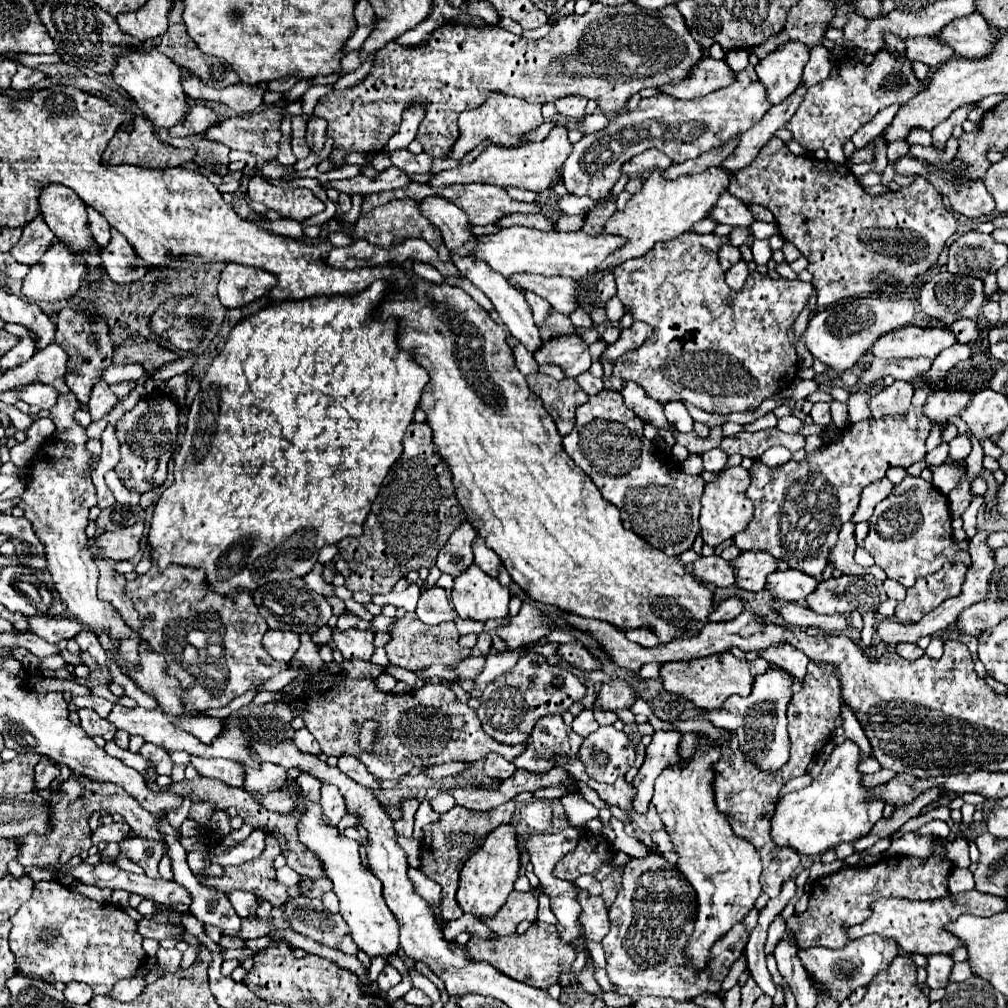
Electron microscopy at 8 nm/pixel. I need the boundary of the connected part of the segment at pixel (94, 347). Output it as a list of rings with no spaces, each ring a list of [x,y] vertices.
[[[79,301],[75,309],[65,307],[57,315],[57,333],[55,333],[57,343],[69,355],[65,383],[75,393],[77,401],[83,403],[83,405],[89,403],[91,389],[101,379],[103,369],[107,369],[111,365],[111,357],[113,357],[113,343],[111,343],[111,339],[107,335],[107,325],[105,325],[105,321],[101,317],[93,317],[91,315],[93,311],[95,311],[95,305],[89,303],[89,301]]]

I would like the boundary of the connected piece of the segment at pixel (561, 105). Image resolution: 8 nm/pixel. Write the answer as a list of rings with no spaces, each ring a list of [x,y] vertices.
[[[573,95],[573,97],[565,97],[561,101],[555,101],[557,111],[561,115],[577,119],[577,123],[583,123],[583,119],[585,119],[585,105],[587,105],[587,99],[581,95]]]

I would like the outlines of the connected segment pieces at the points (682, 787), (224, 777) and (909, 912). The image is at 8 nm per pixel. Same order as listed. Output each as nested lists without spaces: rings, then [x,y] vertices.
[[[707,737],[701,739],[701,751],[689,761],[681,761],[671,769],[665,769],[655,781],[653,805],[667,829],[673,843],[673,851],[679,855],[677,869],[693,885],[697,893],[695,929],[685,945],[687,967],[697,973],[709,967],[711,947],[719,941],[735,923],[741,923],[753,909],[761,895],[759,875],[761,859],[753,845],[737,837],[723,813],[717,811],[713,797],[713,763],[721,749],[713,747]]]
[[[191,757],[191,765],[199,771],[203,777],[213,777],[223,781],[229,787],[241,787],[245,781],[245,767],[237,765],[229,759],[203,759],[203,757]]]
[[[967,891],[967,893],[959,893],[959,895],[947,895],[941,899],[933,899],[933,901],[897,901],[897,899],[877,899],[871,905],[871,915],[853,927],[847,927],[847,937],[849,939],[857,939],[869,933],[881,935],[881,937],[891,937],[895,939],[897,947],[901,947],[903,953],[921,953],[921,955],[933,955],[933,953],[951,953],[953,949],[961,947],[961,941],[957,941],[957,937],[953,937],[949,931],[943,929],[943,925],[953,919],[957,919],[963,913],[971,913],[971,915],[995,915],[1005,911],[1005,899],[1001,897],[989,897],[987,893],[977,893]]]

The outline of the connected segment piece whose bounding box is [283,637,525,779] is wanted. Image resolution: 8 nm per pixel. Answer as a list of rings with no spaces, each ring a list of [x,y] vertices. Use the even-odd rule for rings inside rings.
[[[301,637],[301,649],[297,651],[297,657],[293,657],[289,667],[299,671],[297,677],[307,685],[307,693],[297,697],[299,701],[305,701],[307,711],[297,711],[293,697],[289,697],[287,693],[283,703],[287,703],[295,715],[305,719],[305,725],[317,739],[321,751],[335,757],[359,757],[367,765],[369,773],[379,779],[397,779],[413,767],[441,765],[449,761],[479,761],[489,753],[499,753],[509,763],[513,763],[525,751],[525,743],[503,745],[491,739],[483,731],[477,711],[469,705],[459,703],[451,689],[447,689],[445,685],[429,683],[419,691],[407,691],[397,697],[395,693],[379,693],[371,679],[349,679],[343,675],[335,677],[335,673],[325,673],[319,679],[317,675],[319,671],[323,671],[323,661],[311,637]],[[301,663],[305,665],[303,671],[299,671]],[[365,719],[377,719],[381,723],[381,727],[377,729],[373,755],[361,751],[359,743],[355,741],[355,729]]]

